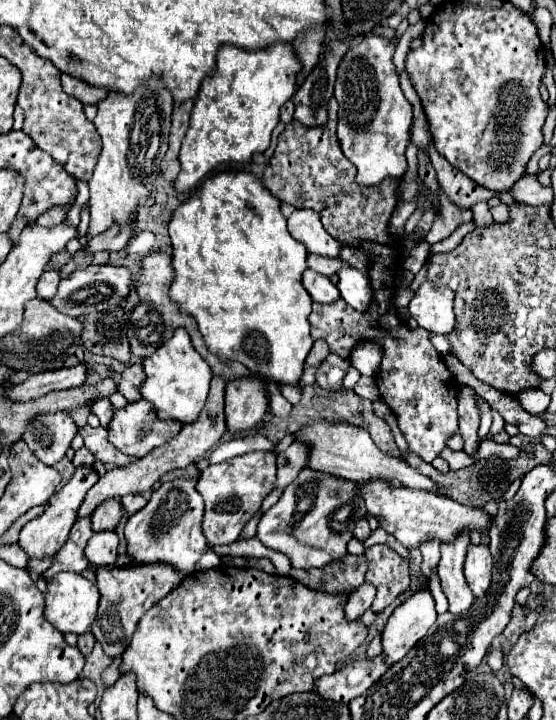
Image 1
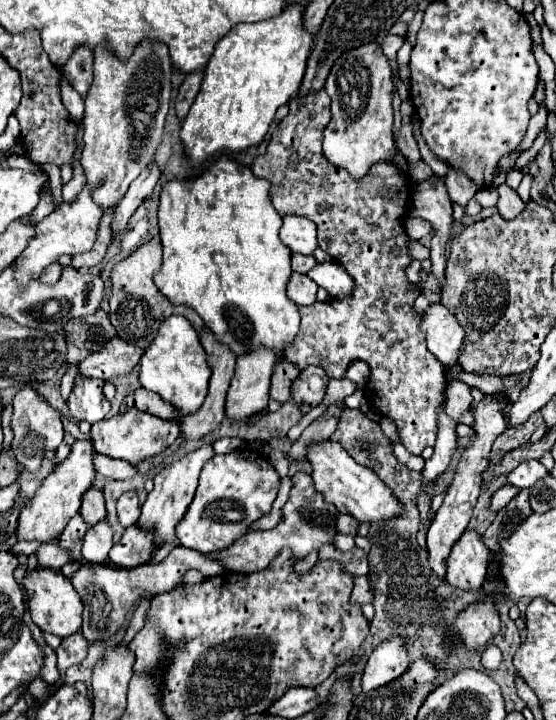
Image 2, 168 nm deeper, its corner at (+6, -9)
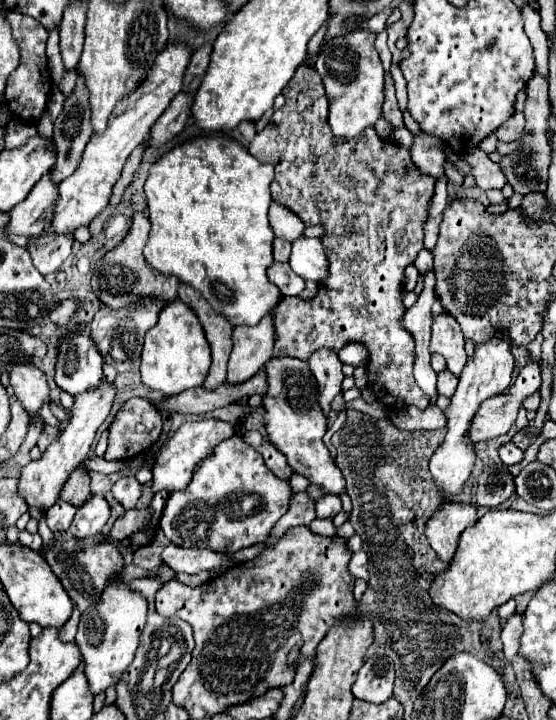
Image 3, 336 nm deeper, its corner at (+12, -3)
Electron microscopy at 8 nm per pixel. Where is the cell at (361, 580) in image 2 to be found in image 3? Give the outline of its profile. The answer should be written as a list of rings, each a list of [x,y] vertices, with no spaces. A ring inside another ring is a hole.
[[[360,550],[356,554],[352,554],[352,560],[350,560],[350,574],[356,578],[356,580],[368,580],[368,570],[366,570],[366,564],[368,564],[368,558],[366,554]]]

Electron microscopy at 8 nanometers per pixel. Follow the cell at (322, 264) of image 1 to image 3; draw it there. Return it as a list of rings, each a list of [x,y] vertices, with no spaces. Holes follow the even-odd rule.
[[[280,238],[274,240],[274,260],[276,260],[276,262],[288,262],[290,250],[292,250],[292,244],[290,244],[290,242],[280,240]]]

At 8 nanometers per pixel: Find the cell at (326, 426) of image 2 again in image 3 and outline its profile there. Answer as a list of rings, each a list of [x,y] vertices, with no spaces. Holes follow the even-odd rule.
[[[320,350],[320,352],[314,352],[308,360],[308,366],[312,370],[312,374],[316,376],[318,380],[318,390],[320,390],[320,396],[318,396],[318,404],[324,412],[324,416],[330,414],[330,404],[332,400],[342,392],[340,386],[342,386],[342,380],[344,380],[344,374],[342,374],[342,364],[336,356],[336,352],[328,352],[328,350]]]

